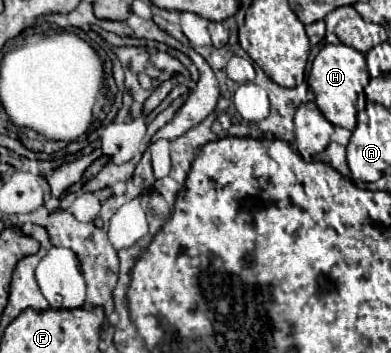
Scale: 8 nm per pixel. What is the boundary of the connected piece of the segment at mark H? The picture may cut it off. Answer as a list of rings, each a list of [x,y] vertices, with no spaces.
[[[324,45],[320,53],[316,55],[310,75],[308,75],[308,85],[312,87],[316,95],[316,105],[320,107],[322,115],[338,127],[346,127],[350,131],[356,129],[356,113],[366,106],[366,96],[364,88],[369,83],[369,73],[366,67],[366,57],[348,47],[348,45]]]

